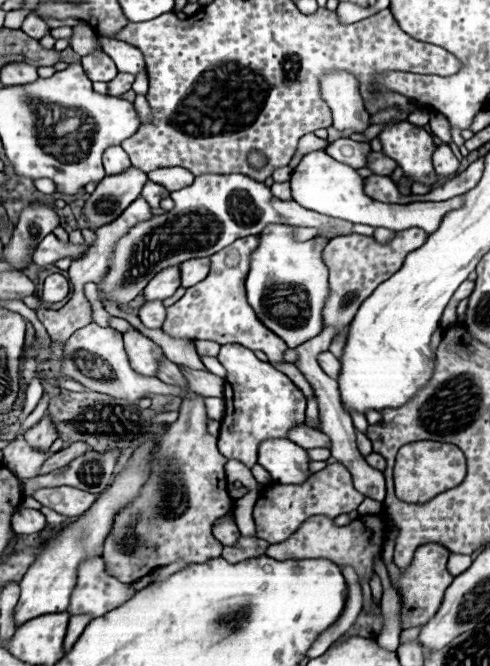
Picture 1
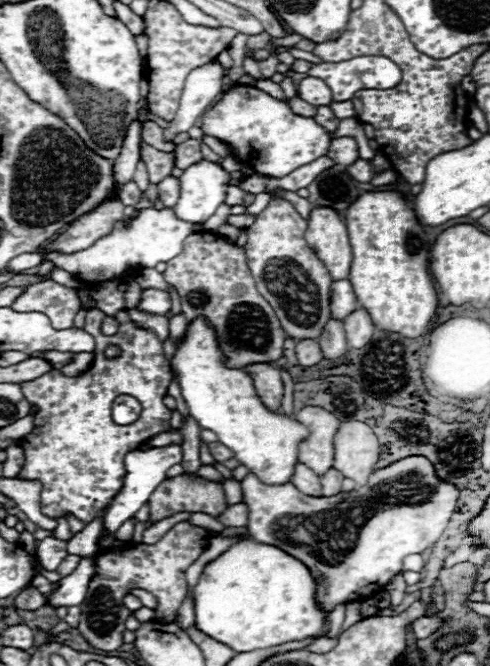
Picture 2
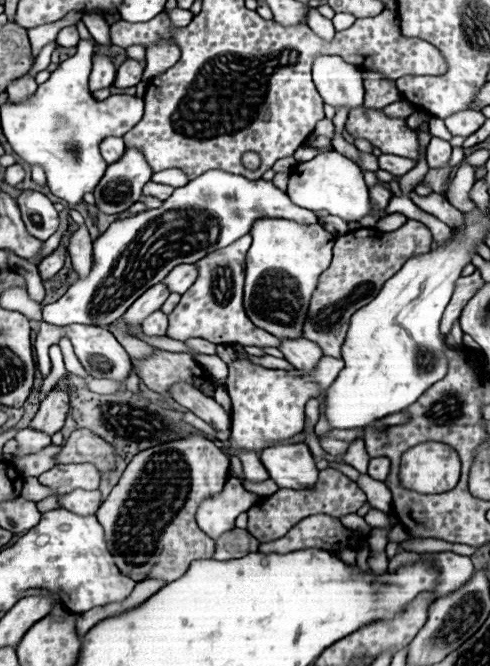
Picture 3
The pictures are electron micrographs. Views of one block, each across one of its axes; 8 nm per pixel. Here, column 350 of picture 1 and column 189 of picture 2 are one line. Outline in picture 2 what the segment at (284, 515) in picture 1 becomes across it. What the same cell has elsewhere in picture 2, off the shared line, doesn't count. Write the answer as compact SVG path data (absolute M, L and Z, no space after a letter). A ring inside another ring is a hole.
M188 474L165 479L148 501L149 521L156 523L176 512L204 512L218 516L226 510L222 484Z

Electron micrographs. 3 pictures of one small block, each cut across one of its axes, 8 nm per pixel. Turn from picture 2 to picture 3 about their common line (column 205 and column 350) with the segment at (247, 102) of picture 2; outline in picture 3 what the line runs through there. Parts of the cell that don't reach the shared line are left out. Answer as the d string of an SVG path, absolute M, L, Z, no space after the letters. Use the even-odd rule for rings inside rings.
M354 108L348 114L346 130L354 138L366 138L372 146L380 148L384 154L394 154L410 160L420 160L418 156L418 132L406 126L406 120L386 118L380 110Z

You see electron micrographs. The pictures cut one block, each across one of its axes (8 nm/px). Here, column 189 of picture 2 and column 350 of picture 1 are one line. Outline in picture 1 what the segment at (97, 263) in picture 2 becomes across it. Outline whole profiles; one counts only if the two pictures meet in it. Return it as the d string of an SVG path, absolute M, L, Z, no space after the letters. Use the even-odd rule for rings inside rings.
M242 174L230 176L198 176L192 186L172 192L172 200L176 208L162 214L152 216L146 222L140 222L130 230L126 238L122 238L114 250L110 270L106 278L98 284L98 292L106 294L116 304L124 304L134 300L150 282L150 278L166 268L174 266L174 262L182 264L190 258L212 256L218 250L230 246L234 240L260 234L270 224L290 224L290 226L308 226L318 228L316 238L332 240L336 236L350 236L352 226L346 220L322 216L314 210L302 208L294 200L284 202L272 196L270 188L262 182L256 182Z

